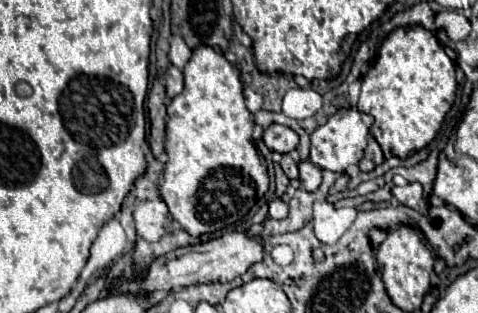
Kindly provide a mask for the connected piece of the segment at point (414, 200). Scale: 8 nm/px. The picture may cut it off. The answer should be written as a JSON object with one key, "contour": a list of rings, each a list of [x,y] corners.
{"contour":[[[412,182],[412,184],[404,186],[404,188],[394,186],[394,188],[392,188],[392,194],[394,194],[394,198],[396,198],[400,204],[404,204],[404,206],[408,206],[408,208],[412,208],[412,210],[418,210],[418,208],[420,208],[420,202],[422,202],[422,198],[424,198],[422,186],[420,186],[418,182]]]}

